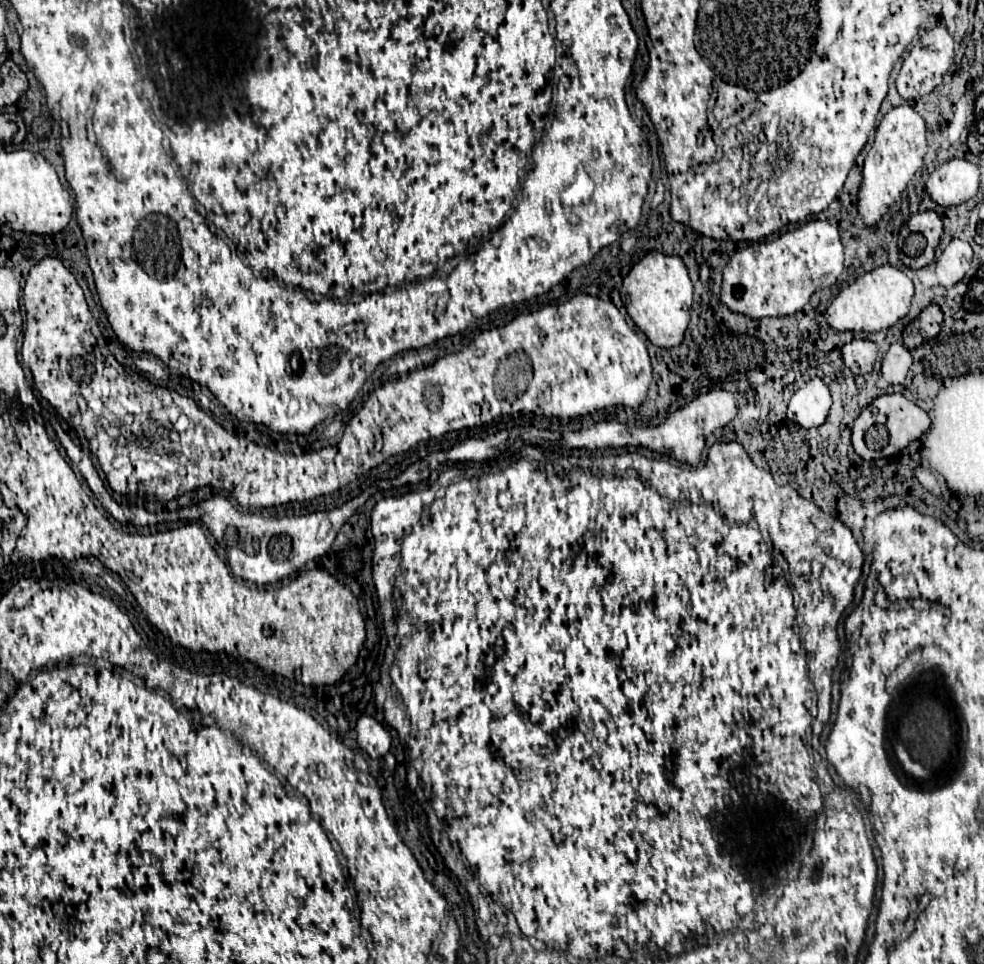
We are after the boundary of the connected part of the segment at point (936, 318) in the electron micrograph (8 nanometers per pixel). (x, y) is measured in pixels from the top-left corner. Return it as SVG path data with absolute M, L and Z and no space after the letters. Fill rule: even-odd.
M928 305L914 321L912 325L920 329L920 335L924 341L930 341L938 335L940 331L940 323L942 323L942 311L938 305Z

